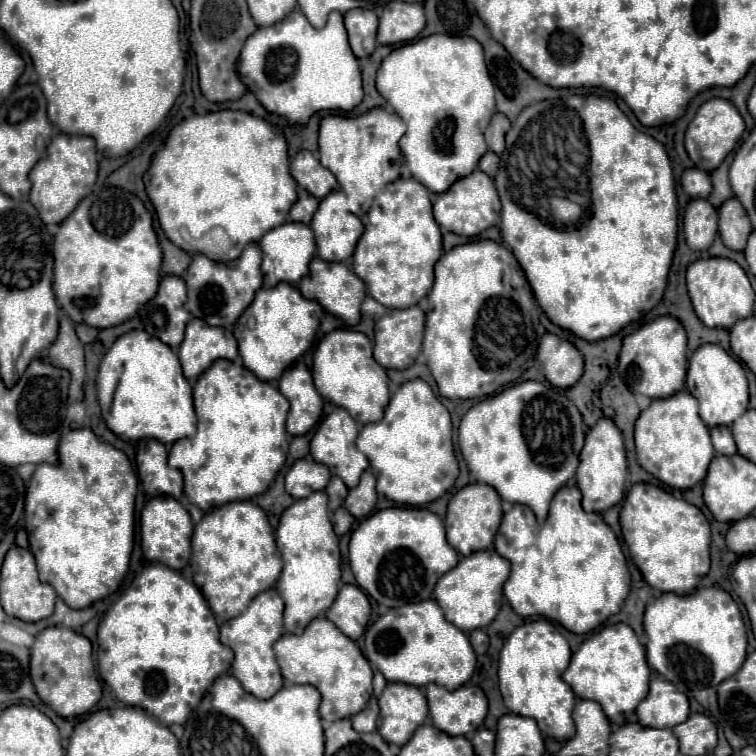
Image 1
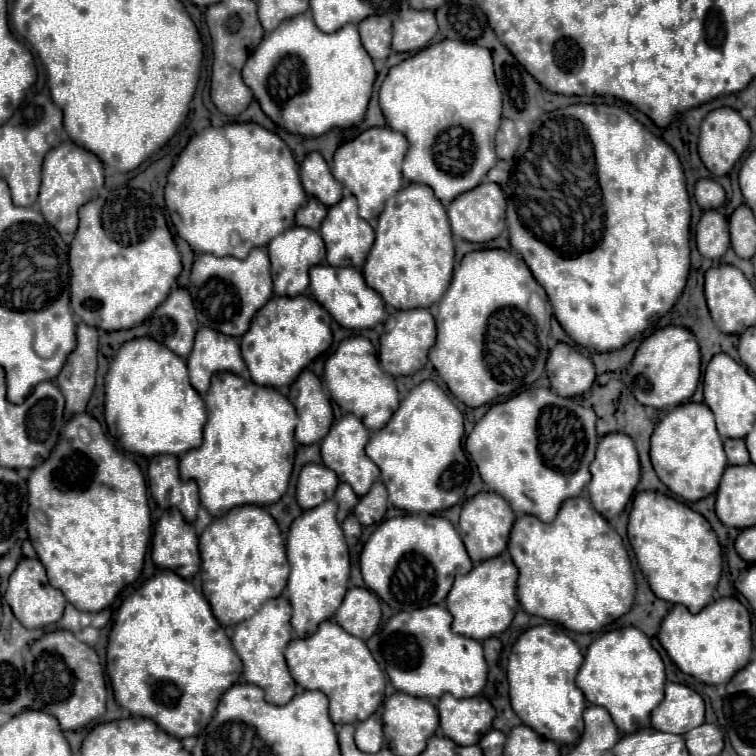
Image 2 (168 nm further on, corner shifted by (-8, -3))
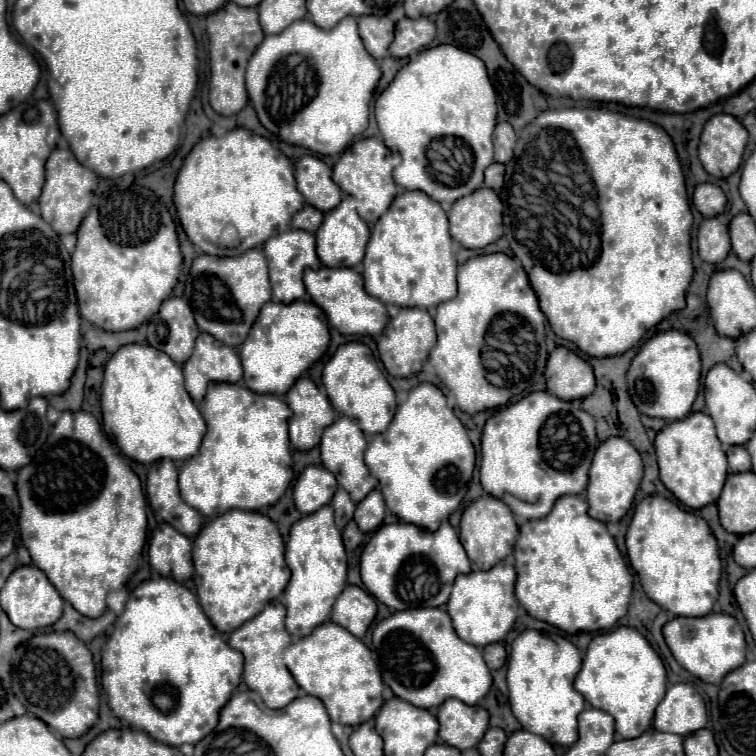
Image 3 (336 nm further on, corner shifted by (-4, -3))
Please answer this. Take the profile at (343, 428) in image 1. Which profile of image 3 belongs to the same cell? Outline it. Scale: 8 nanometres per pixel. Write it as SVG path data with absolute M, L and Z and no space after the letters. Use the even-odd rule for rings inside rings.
M340 416L334 424L330 424L326 430L324 430L324 436L322 436L322 442L320 442L320 454L322 454L322 464L324 468L328 468L338 484L350 494L350 498L354 502L360 502L364 500L364 496L376 488L378 480L376 476L372 476L372 472L366 468L364 460L362 460L362 454L366 450L366 436L364 432L360 432L358 424L348 418L348 416Z

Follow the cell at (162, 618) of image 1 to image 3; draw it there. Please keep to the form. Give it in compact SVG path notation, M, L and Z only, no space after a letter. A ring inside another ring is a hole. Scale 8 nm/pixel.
M152 578L152 580L146 580L142 582L140 586L136 586L132 592L130 592L130 598L124 606L124 612L118 616L116 620L116 626L114 626L114 632L110 636L110 640L106 642L106 646L102 648L102 688L108 698L108 704L112 708L112 712L126 720L132 728L138 728L138 730L144 730L148 732L154 740L158 742L164 742L168 746L182 746L182 744L196 744L198 740L202 740L208 732L212 732L218 724L218 712L220 708L228 702L230 694L234 692L234 688L238 686L240 678L242 678L242 664L244 664L244 658L240 652L232 650L222 638L220 634L216 632L216 628L212 628L210 620L204 616L196 596L182 584L178 584L176 580L172 578Z

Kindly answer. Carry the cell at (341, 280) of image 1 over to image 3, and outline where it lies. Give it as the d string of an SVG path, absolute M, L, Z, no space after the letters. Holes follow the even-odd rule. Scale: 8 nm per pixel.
M326 268L304 272L304 284L306 292L310 294L312 302L324 308L328 322L340 332L340 334L380 334L388 324L388 312L386 306L376 300L374 296L368 296L364 290L362 276L354 268Z

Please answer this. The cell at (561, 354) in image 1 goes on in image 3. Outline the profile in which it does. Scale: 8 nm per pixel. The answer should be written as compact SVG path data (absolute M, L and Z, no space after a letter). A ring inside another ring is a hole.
M556 348L548 356L544 376L548 392L560 396L562 400L584 398L592 394L596 386L592 366L584 358L566 348Z

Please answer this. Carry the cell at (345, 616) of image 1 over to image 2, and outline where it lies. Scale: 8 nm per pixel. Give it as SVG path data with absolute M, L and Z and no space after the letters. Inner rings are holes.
M352 586L346 592L334 618L352 636L368 640L376 632L380 624L380 616L382 612L376 594L370 592L368 588Z

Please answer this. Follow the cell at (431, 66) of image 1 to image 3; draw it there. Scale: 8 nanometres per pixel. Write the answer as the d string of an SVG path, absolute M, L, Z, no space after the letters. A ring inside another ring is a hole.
M440 44L440 46L434 46L434 48L418 52L414 58L408 60L408 64L404 64L396 72L394 80L378 96L378 100L374 104L374 112L376 112L376 122L378 122L378 128L382 132L382 138L384 138L386 146L396 150L400 154L400 160L402 160L402 164L398 164L394 168L394 182L396 184L400 184L406 190L422 190L432 200L450 202L450 204L456 202L460 196L468 196L468 192L474 192L476 188L482 186L484 170L486 170L486 166L492 164L492 132L494 132L494 126L496 126L496 92L494 92L494 88L492 88L492 84L488 80L486 66L484 66L484 62L478 56L472 56L470 52L464 52L464 50L460 50L460 48L452 46L452 44Z

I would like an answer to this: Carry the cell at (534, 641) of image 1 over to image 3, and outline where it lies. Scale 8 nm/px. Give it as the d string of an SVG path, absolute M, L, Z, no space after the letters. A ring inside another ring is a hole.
M524 630L514 642L508 660L510 708L524 730L544 736L554 746L572 746L578 740L576 718L584 710L584 696L574 690L572 682L582 664L578 648L562 636Z

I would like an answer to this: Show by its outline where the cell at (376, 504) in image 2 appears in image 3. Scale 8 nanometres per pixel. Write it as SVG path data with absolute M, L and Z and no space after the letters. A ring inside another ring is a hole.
M372 490L362 502L358 502L356 506L356 514L354 514L354 522L358 524L358 528L362 532L372 532L382 525L384 520L384 498L380 490Z

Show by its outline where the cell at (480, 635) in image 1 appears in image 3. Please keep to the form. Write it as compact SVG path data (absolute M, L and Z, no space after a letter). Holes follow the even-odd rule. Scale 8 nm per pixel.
M500 642L484 646L482 648L482 656L484 656L484 662L488 664L490 670L498 670L506 662L506 650L504 650L504 646Z

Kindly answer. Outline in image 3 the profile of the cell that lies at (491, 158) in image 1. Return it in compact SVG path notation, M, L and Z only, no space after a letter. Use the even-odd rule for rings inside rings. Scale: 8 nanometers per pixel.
M498 162L490 164L490 166L486 168L486 180L484 180L484 184L486 184L488 188L492 188L492 190L498 192L498 190L504 186L504 166L498 164Z

